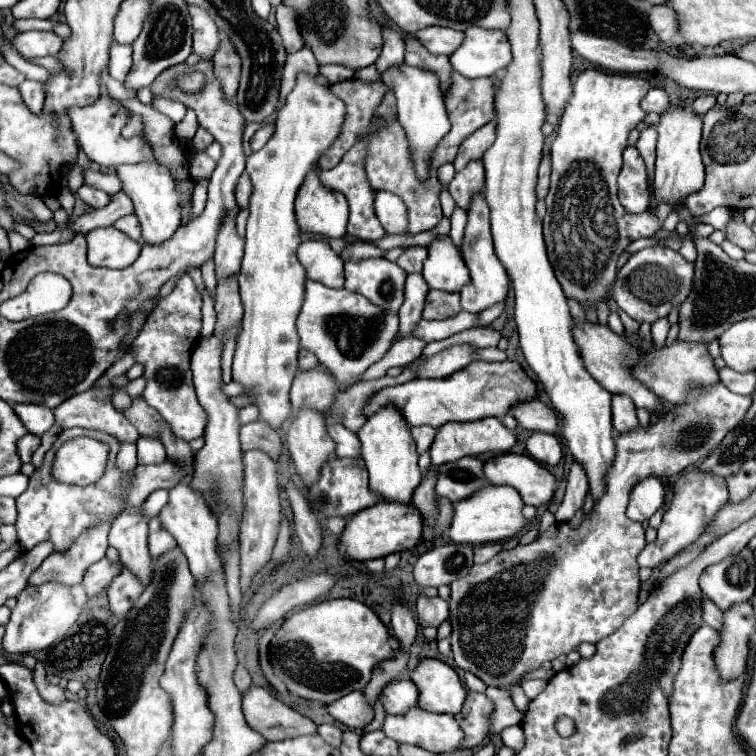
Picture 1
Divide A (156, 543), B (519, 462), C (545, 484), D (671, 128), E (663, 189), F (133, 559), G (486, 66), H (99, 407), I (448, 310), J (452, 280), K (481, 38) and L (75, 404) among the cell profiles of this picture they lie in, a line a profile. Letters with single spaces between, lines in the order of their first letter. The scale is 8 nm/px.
A
B C
D E
F
G K
H L
I
J

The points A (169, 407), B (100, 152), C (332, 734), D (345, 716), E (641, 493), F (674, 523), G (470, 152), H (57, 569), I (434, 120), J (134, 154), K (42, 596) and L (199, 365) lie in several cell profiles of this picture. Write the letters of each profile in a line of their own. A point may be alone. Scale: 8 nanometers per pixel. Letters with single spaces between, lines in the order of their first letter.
A
B J
C
D
E
F
G
H
I
K
L

